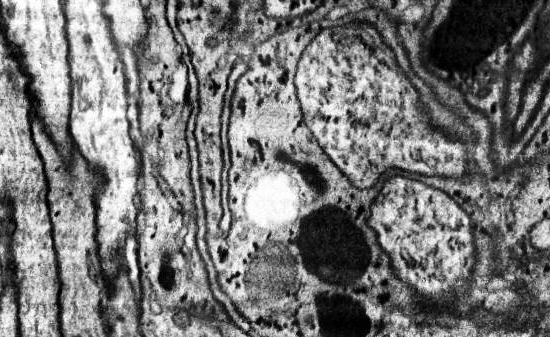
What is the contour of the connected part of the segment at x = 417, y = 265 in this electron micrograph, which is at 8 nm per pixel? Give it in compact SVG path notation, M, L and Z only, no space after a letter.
M393 176L391 180L385 182L375 204L371 206L369 226L377 232L381 248L385 248L385 252L391 256L395 274L407 280L409 284L413 284L417 292L421 292L423 296L447 294L453 290L465 292L465 286L471 280L471 266L475 258L473 230L471 230L469 216L445 192L405 176Z

